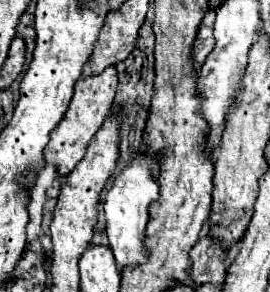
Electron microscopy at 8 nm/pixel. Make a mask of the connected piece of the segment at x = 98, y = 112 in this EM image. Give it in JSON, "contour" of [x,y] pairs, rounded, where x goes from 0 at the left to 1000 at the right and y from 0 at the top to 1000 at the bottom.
{"contour":[[[419,223],[396,229],[381,250],[315,257],[278,284],[278,318],[270,318],[270,339],[256,353],[256,373],[248,373],[226,428],[211,428],[211,442],[196,442],[181,497],[167,503],[167,551],[211,565],[226,599],[263,592],[270,572],[315,531],[322,497],[337,490],[352,455],[374,442],[389,401],[411,387],[433,291],[441,291],[441,271],[433,271],[433,236]]]}

